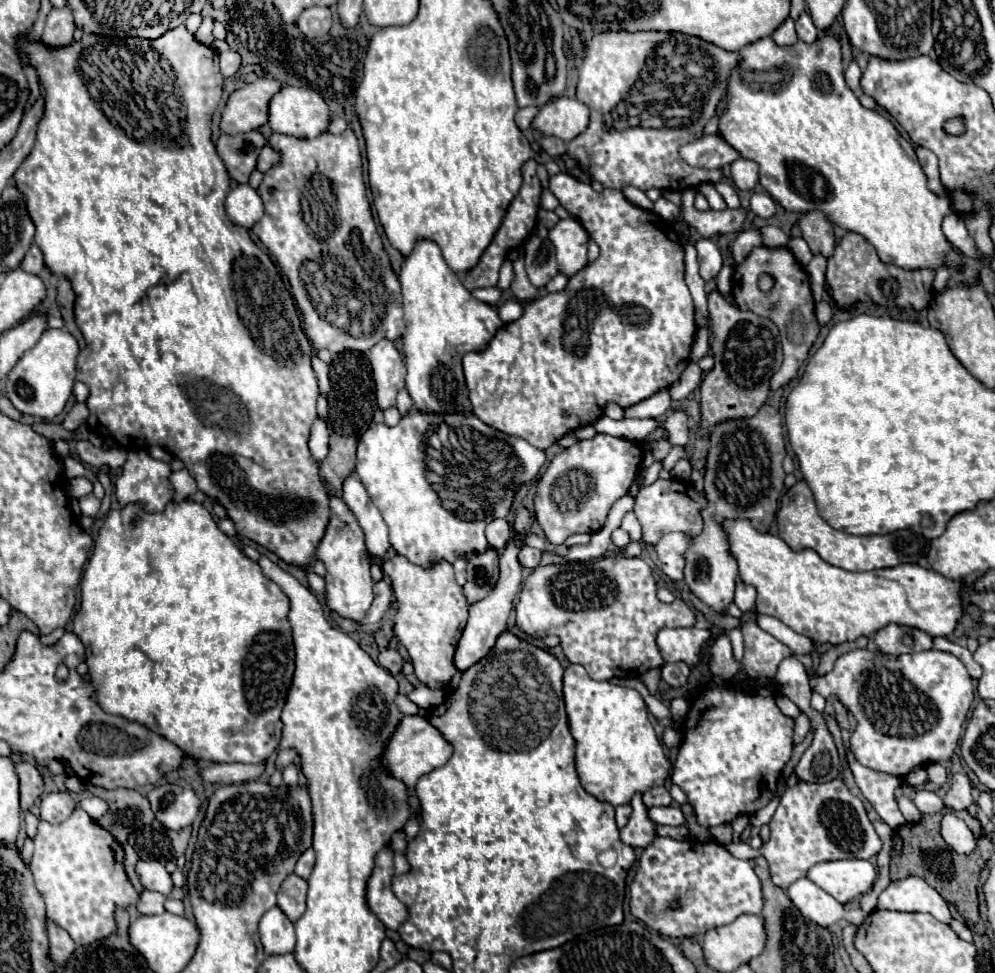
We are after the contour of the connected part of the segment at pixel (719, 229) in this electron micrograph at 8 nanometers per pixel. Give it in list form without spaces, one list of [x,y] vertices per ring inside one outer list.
[[[688,189],[682,193],[682,217],[684,221],[694,227],[702,237],[714,237],[724,233],[736,233],[742,229],[746,211],[740,209],[726,209],[726,211],[698,211],[694,207],[694,191]]]

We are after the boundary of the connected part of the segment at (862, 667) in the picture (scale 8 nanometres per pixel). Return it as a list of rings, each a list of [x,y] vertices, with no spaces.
[[[854,649],[840,655],[834,669],[824,677],[810,677],[810,685],[822,697],[834,695],[856,717],[858,725],[850,739],[850,751],[856,761],[874,771],[884,771],[896,777],[904,777],[916,767],[952,761],[962,735],[962,723],[974,701],[972,679],[958,657],[952,653],[928,649],[910,655],[886,655],[880,651]]]

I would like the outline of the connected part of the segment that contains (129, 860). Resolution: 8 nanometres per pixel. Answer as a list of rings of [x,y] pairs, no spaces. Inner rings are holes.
[[[124,845],[124,867],[126,867],[128,879],[132,881],[134,889],[140,893],[144,890],[144,888],[142,885],[140,885],[140,881],[138,881],[136,873],[134,873],[134,865],[136,865],[136,861],[138,861],[138,855],[136,855],[136,851],[134,851],[130,845]]]

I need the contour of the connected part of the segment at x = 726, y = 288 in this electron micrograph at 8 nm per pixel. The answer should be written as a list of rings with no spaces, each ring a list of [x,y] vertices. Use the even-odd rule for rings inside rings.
[[[724,265],[722,271],[716,277],[716,285],[718,285],[718,293],[724,293],[724,297],[730,297],[730,275],[732,275],[732,267]]]

